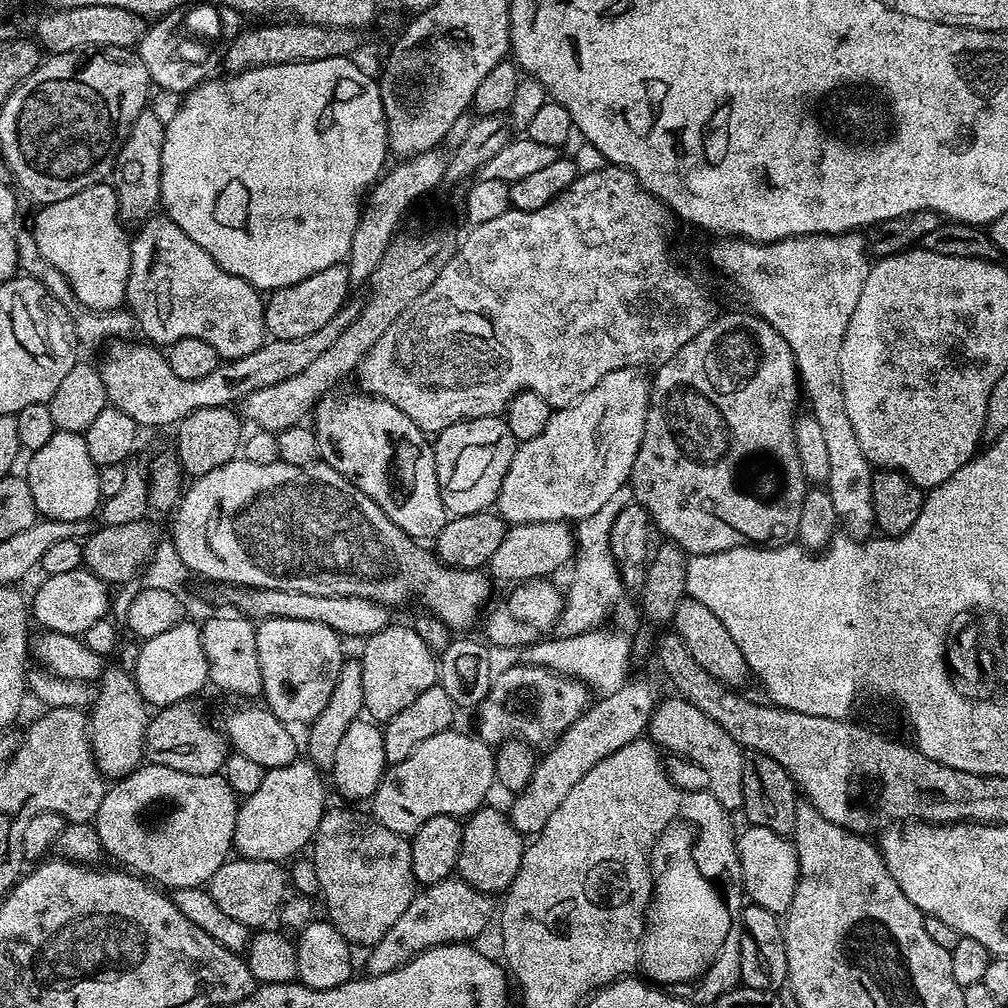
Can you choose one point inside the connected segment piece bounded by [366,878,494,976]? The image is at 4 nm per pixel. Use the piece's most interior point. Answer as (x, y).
(451, 911)

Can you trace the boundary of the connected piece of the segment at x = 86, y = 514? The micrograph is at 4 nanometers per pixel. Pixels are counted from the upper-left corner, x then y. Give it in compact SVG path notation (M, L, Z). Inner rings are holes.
M57 431L42 446L42 450L31 453L28 459L26 479L30 494L34 498L37 513L45 520L76 522L97 515L102 504L98 490L98 469L86 450L86 442L79 432Z

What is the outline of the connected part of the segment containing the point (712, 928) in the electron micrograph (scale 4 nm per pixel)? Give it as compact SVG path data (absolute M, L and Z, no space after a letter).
M676 862L664 874L658 886L658 897L649 901L646 912L644 934L641 937L640 968L643 975L660 986L695 981L711 963L713 957L723 948L729 939L730 912L718 890L708 886L690 862Z

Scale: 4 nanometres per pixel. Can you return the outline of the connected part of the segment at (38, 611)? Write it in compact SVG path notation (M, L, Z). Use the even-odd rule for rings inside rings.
M86 568L69 573L47 576L30 598L30 612L40 628L49 632L81 637L94 623L105 619L110 612L110 588Z

